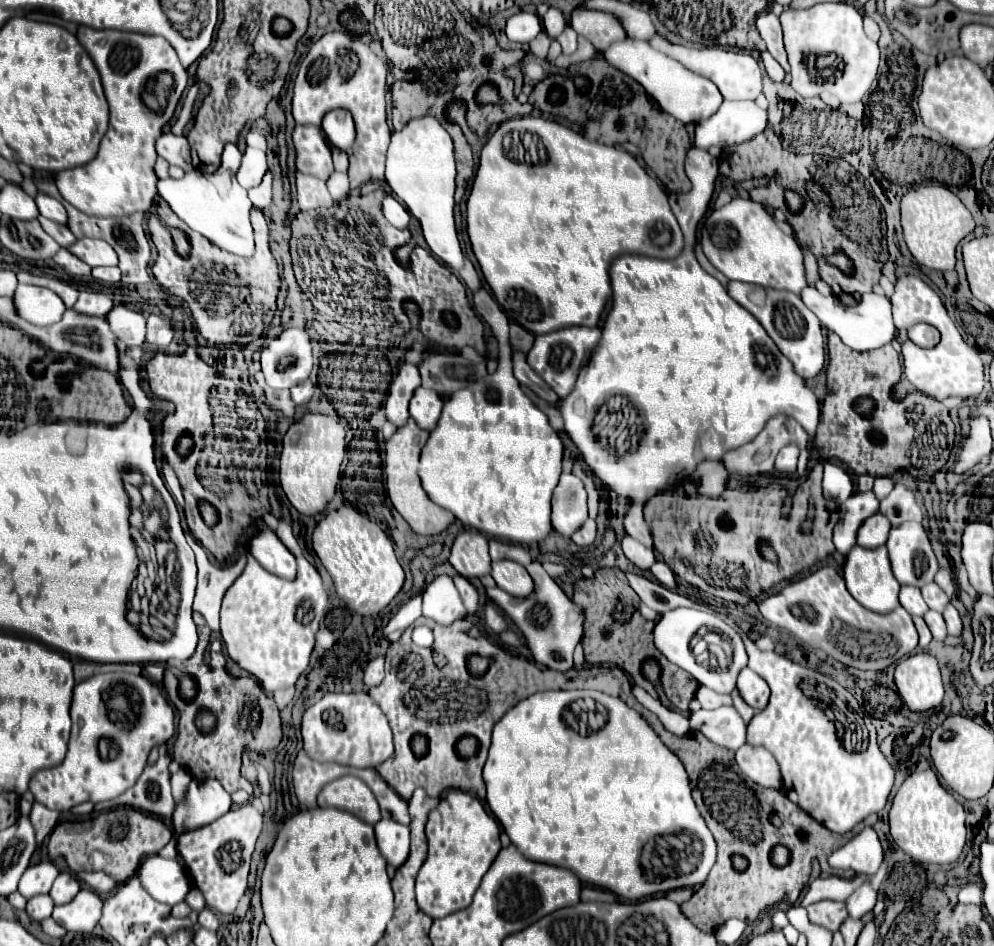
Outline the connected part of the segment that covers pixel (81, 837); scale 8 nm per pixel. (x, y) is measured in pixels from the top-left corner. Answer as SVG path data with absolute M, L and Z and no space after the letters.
M117 806L101 814L99 820L101 820L99 824L95 824L93 820L83 824L81 822L57 824L53 834L49 836L47 846L49 858L57 860L59 856L63 856L73 874L101 870L107 876L111 876L117 884L123 884L137 874L137 868L145 858L155 856L173 838L169 826L163 820L147 816L131 806Z

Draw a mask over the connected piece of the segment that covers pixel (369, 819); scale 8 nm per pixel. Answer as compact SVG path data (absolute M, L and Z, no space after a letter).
M343 776L329 782L319 794L321 802L323 798L327 806L347 810L365 820L367 824L375 824L381 818L379 804L373 792L367 788L367 784L363 784L363 780L355 776Z

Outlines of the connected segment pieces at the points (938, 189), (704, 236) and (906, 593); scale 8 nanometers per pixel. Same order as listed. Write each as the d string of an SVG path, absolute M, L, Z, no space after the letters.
M929 184L917 190L909 190L901 198L901 224L905 242L911 254L915 256L917 264L941 272L955 270L957 244L975 228L971 212L963 206L957 194L953 194L949 188L941 184Z
M735 198L727 206L713 210L701 228L699 244L707 260L729 280L789 290L795 294L801 294L801 290L807 286L801 246L793 236L785 234L777 226L777 222L759 202Z
M901 586L901 594L899 594L899 600L901 600L901 606L911 614L911 616L923 616L929 606L925 604L923 596L921 596L921 590L915 588L915 586Z

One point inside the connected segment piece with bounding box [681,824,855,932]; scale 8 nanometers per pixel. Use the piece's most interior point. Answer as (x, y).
(726, 893)

